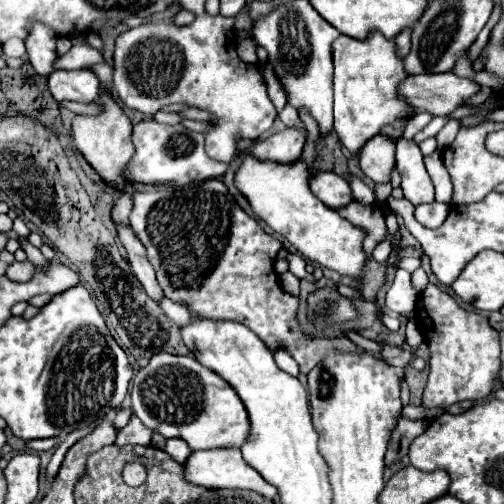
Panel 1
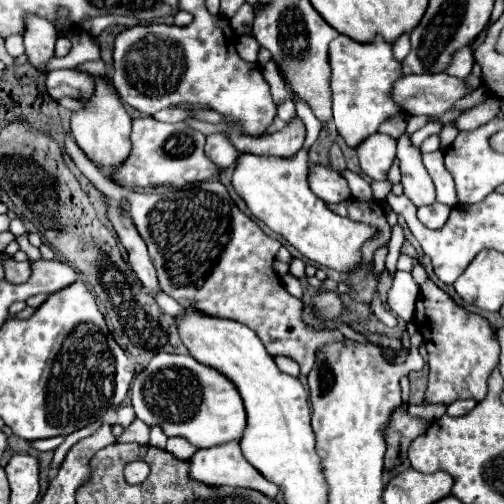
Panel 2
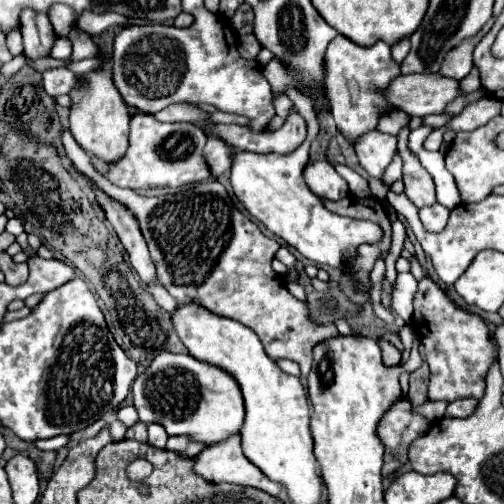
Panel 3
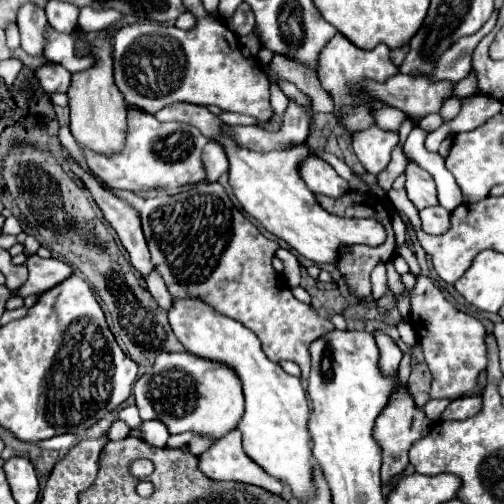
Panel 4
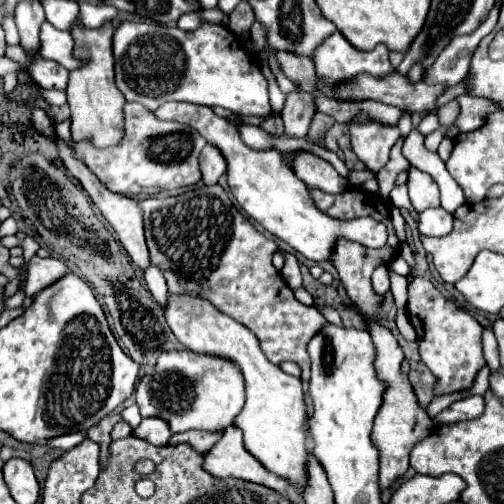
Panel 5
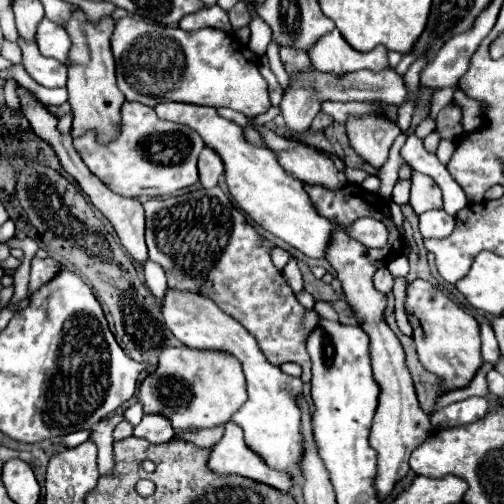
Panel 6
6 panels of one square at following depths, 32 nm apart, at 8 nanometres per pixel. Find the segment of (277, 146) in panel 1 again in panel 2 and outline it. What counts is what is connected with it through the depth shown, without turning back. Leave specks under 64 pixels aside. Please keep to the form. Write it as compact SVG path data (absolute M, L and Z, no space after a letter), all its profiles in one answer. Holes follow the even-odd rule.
M294 116L280 132L274 134L250 136L250 134L242 134L234 126L230 130L230 142L238 152L252 152L258 156L292 156L302 148L304 136L306 136L306 128L298 116Z

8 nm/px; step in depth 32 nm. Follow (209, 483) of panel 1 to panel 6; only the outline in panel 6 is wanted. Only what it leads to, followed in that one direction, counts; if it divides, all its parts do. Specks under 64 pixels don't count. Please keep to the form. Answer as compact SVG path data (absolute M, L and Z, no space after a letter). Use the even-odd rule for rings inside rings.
M234 422L226 424L226 432L222 440L212 448L208 462L208 466L220 474L248 476L282 492L288 492L292 488L292 478L286 472L270 468L254 450L246 446L242 428Z

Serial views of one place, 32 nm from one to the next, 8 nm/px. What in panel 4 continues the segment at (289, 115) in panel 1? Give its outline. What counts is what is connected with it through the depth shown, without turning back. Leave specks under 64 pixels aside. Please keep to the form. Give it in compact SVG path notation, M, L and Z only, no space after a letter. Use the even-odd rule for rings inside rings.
M270 84L270 104L272 104L272 110L276 116L282 116L284 114L284 108L288 104L288 98L286 94L278 88L278 84Z

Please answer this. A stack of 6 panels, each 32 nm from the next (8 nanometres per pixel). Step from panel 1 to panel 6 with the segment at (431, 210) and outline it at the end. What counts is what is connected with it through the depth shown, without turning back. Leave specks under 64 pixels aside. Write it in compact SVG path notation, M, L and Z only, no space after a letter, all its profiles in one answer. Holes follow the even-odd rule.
M432 210L420 216L420 232L424 238L436 238L436 240L448 238L454 226L456 226L456 220L444 210Z

